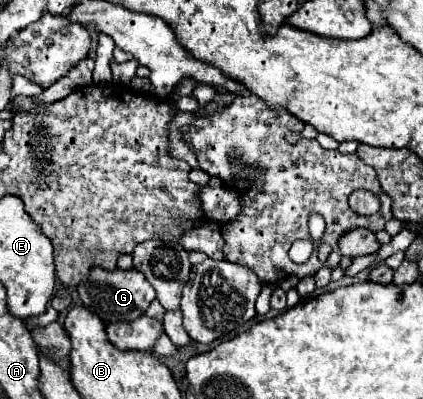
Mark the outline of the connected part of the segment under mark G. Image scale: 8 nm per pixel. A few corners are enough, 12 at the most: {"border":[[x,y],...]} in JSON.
{"border":[[93,266],[77,286],[103,322],[145,314],[155,290],[139,270]]}

